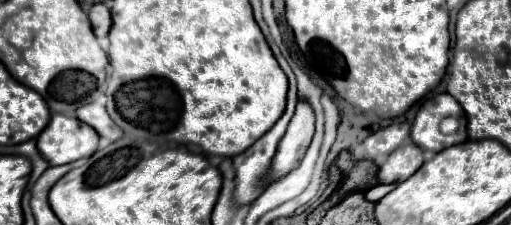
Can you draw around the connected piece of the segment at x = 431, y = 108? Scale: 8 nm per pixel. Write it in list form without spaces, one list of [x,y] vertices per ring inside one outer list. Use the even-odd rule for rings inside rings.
[[[446,92],[426,100],[422,104],[422,108],[418,110],[418,114],[416,114],[410,136],[412,136],[416,146],[420,146],[422,150],[432,150],[432,152],[440,152],[448,146],[466,142],[468,134],[466,134],[466,128],[464,128],[464,110],[462,110],[462,106]],[[446,116],[454,116],[454,118],[462,120],[462,128],[456,134],[446,136],[446,134],[440,132],[440,122]]]

